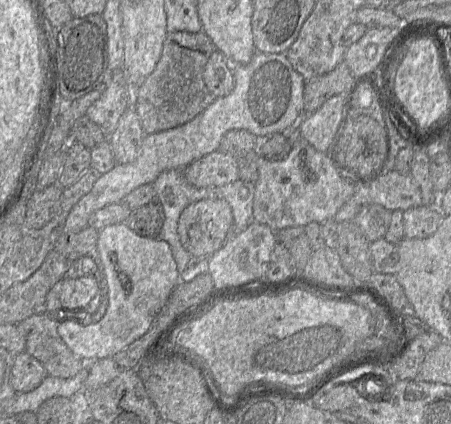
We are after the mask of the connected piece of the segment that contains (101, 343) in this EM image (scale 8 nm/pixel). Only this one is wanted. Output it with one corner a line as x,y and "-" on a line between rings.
126,222
99,230
97,249
105,269
104,295
100,294
98,307
84,319
66,319
57,326
62,340
82,360
113,357
144,335
181,281
168,242
140,236

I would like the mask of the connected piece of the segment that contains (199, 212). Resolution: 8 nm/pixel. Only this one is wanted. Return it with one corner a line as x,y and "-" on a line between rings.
221,198
202,199
188,205
178,221
183,247
193,256
209,258
229,237
232,209

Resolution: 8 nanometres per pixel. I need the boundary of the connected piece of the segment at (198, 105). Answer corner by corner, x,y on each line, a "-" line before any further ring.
203,31
167,34
156,68
133,89
133,105
146,135
170,130
191,121
216,99
204,82
204,68
215,50
212,40

